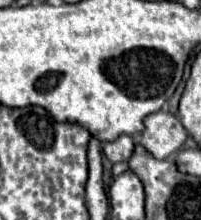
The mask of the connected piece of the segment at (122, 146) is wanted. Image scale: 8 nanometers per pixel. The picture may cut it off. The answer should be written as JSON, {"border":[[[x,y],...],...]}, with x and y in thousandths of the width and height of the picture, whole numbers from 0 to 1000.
{"border":[[[602,614],[602,623],[582,623],[572,641],[522,650],[512,695],[532,705],[532,723],[542,723],[552,741],[592,741],[592,732],[642,732],[642,714],[662,705],[662,677],[672,677],[662,623]]]}

